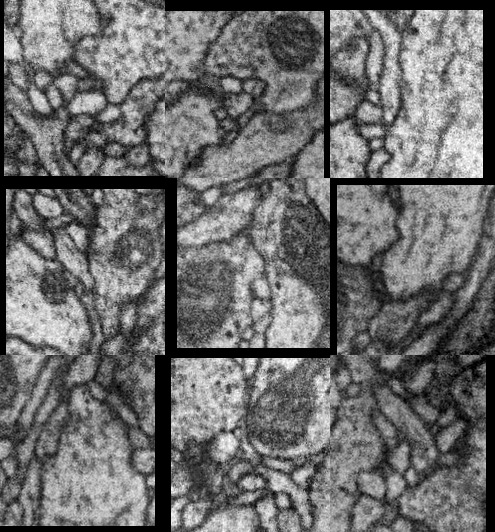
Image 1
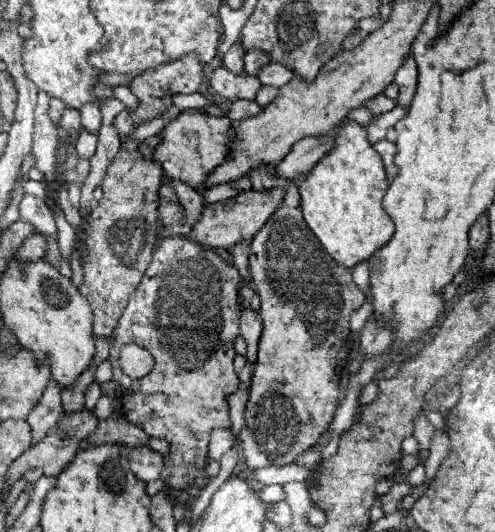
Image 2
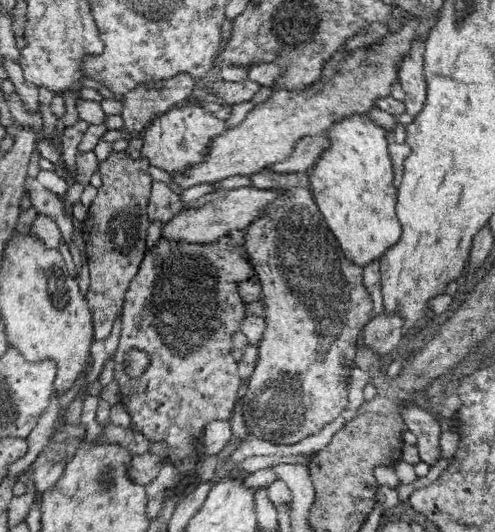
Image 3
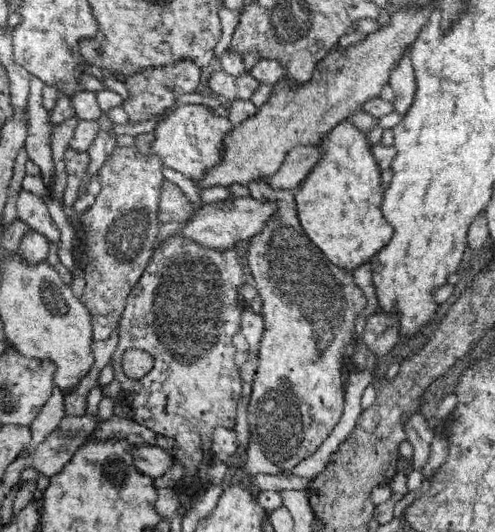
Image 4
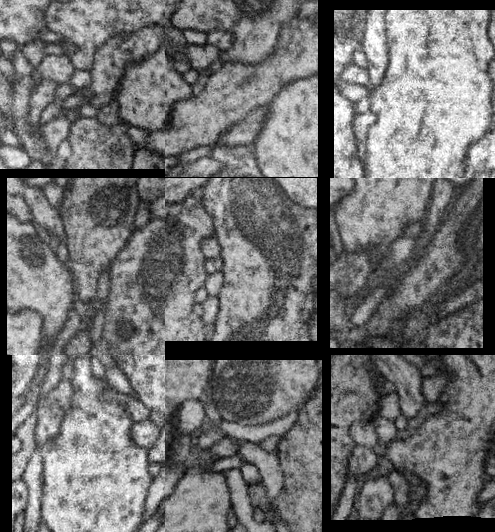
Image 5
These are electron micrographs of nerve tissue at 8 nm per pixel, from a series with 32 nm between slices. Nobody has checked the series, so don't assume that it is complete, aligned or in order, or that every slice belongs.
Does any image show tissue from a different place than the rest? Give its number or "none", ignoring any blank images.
none

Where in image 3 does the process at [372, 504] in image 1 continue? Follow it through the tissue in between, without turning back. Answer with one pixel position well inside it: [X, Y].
[388, 499]

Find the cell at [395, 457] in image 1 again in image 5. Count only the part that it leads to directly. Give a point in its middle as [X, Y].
[389, 407]

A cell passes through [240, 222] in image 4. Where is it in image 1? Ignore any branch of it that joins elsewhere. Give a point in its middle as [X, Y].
[233, 214]

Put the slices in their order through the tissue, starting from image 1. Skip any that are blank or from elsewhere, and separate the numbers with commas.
1, 5, 3, 4, 2

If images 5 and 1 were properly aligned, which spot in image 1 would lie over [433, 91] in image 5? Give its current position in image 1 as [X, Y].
[447, 131]

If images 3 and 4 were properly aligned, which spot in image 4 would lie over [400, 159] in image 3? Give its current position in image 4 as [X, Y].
[386, 162]

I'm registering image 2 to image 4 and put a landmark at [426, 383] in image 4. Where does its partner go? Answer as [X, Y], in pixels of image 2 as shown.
[429, 379]

